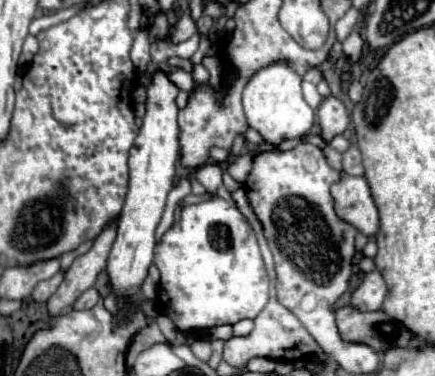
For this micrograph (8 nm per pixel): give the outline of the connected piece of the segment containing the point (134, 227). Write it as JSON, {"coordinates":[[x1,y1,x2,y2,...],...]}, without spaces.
{"coordinates":[[157,69,147,87,147,113,143,117,141,131,129,153,129,191,117,225,117,239,111,247,107,273,117,295,137,297,147,269,153,263,155,249,155,229,161,221,165,201,175,185,175,167,179,161,179,107,175,103,179,87,169,79,169,75]]}

